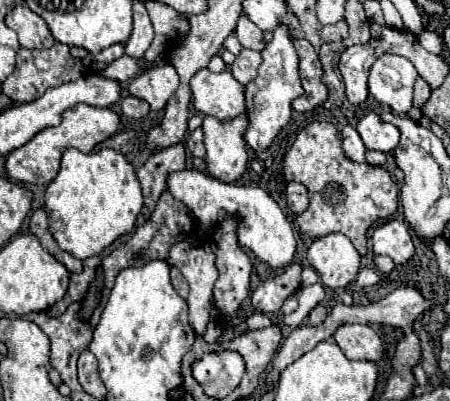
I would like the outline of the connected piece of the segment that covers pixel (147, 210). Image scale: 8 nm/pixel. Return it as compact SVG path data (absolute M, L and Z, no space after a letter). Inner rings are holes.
M177 143L169 149L153 153L149 157L149 161L139 169L139 183L141 183L141 191L143 191L143 209L137 217L135 227L143 225L151 217L159 195L167 189L167 175L173 171L181 171L185 167L185 163L187 163L185 147L183 147L183 143Z

